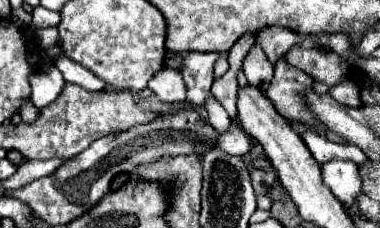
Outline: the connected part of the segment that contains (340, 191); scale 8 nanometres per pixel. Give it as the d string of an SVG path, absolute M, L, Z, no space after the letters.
M331 160L323 170L323 182L325 186L335 194L335 198L351 208L357 204L357 196L363 194L363 180L359 174L359 166L353 162L341 162L341 160Z

